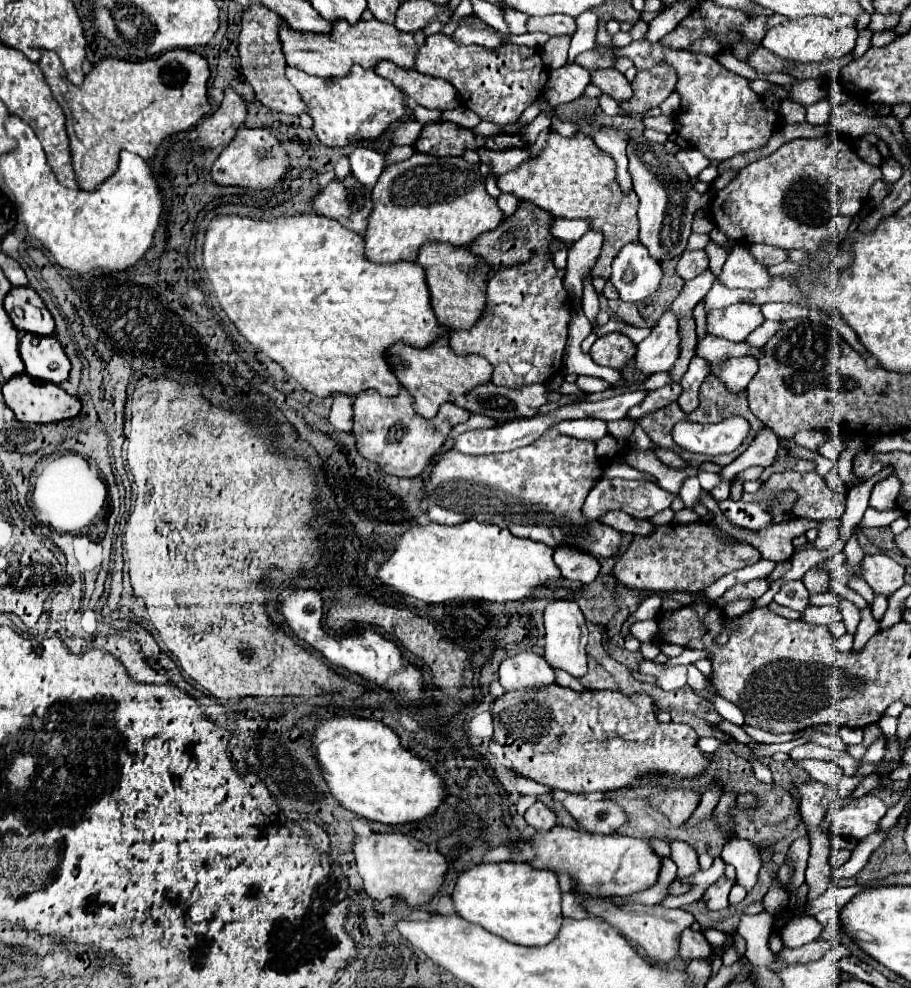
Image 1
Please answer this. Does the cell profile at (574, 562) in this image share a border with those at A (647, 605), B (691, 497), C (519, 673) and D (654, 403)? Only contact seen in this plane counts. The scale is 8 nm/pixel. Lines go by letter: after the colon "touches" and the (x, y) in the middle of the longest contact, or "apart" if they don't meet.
A: apart
B: apart
C: apart
D: apart

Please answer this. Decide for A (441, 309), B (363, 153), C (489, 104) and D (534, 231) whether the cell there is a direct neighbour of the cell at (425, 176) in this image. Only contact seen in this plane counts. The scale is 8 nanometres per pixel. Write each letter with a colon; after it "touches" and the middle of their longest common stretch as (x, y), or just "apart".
A: touches (437, 241)
B: touches (379, 176)
C: apart
D: touches (487, 231)

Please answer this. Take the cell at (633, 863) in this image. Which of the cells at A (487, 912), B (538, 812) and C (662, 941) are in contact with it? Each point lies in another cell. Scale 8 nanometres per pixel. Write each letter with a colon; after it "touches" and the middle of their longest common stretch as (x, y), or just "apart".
A: touches (543, 869)
B: touches (547, 829)
C: touches (592, 895)

